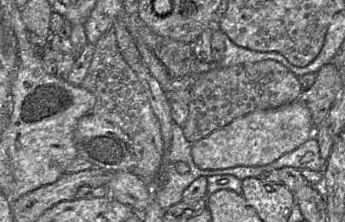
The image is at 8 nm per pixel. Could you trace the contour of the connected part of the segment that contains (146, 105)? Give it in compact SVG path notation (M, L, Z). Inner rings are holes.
M112 29L105 32L94 44L93 58L81 86L96 98L92 113L120 127L139 145L141 158L133 172L146 183L154 183L160 177L164 154L161 126L145 87L123 59Z

